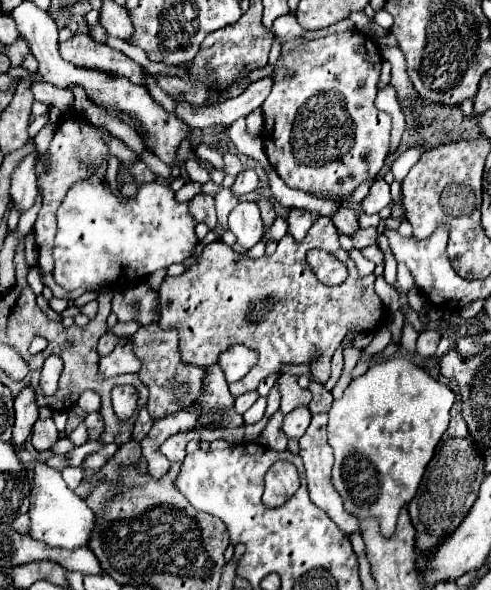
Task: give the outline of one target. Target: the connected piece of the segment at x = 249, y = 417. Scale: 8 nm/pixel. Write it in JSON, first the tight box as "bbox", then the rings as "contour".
{"bbox":[243,397,267,424],"contour":[[[259,397],[257,401],[243,414],[244,423],[256,424],[264,416],[267,405],[266,397]]]}

